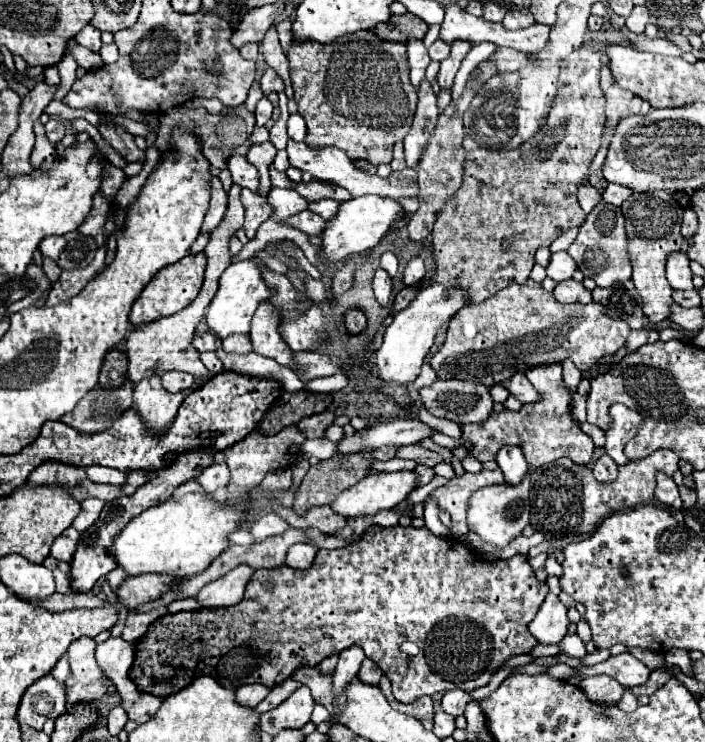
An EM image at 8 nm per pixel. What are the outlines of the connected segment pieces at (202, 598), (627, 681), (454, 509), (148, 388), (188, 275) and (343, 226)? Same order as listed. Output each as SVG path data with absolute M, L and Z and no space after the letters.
M238 566L230 574L210 582L196 600L200 608L228 608L244 598L244 588L250 582L254 570L250 566Z
M628 652L618 654L618 656L610 656L606 662L600 662L596 666L582 666L576 671L577 674L570 678L570 683L574 685L577 685L582 680L581 675L588 677L607 674L612 678L616 678L622 686L646 684L648 676L650 676L650 670Z
M500 468L496 470L482 470L478 474L464 472L462 476L452 478L446 486L432 492L432 496L438 500L440 508L446 510L452 518L452 524L448 526L452 536L466 536L468 524L466 524L466 510L468 510L468 498L472 492L476 492L482 486L488 484L502 484L504 474Z
M154 376L154 378L148 378L148 380L142 380L136 390L134 390L134 410L140 414L142 422L154 432L154 434L162 434L176 418L178 414L178 408L182 404L184 396L176 396L176 394L170 394L168 390L162 388L162 382L160 382L160 376Z
M188 254L186 258L182 258L182 262L164 266L154 278L152 282L142 290L140 298L134 302L132 312L130 312L130 322L136 324L146 324L152 322L156 318L162 316L170 316L176 314L180 310L184 310L200 292L202 286L202 278L204 278L204 268L206 268L206 254Z
M358 196L348 202L342 202L338 208L338 214L326 222L326 228L320 234L320 238L322 238L322 246L320 246L322 264L330 266L330 264L336 264L352 254L374 248L382 240L382 236L390 230L390 226L394 224L394 218L402 212L404 210L396 200L382 198L382 196Z

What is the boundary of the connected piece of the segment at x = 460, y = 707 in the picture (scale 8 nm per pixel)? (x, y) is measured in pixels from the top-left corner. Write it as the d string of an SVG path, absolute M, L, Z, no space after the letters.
M452 690L452 692L446 692L442 696L442 710L452 714L452 716L460 716L464 714L466 710L466 704L470 702L470 694L468 692L462 692L462 690Z

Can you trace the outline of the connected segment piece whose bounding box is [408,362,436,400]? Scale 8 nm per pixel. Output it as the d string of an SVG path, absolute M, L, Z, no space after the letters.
M424 362L424 364L422 364L422 372L420 372L420 376L418 376L412 384L408 384L408 392L410 392L412 400L418 400L418 390L420 390L422 386L428 386L428 384L434 382L434 380L436 380L434 370L430 368L428 362Z

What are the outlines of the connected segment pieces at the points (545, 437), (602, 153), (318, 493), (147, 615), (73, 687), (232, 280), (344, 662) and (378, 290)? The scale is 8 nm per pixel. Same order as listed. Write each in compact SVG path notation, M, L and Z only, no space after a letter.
M558 362L542 364L526 370L528 380L544 394L544 400L540 404L524 404L518 412L494 412L486 422L482 424L466 424L462 428L462 438L472 442L472 456L480 462L496 458L498 450L506 444L520 446L524 450L524 456L530 466L538 468L542 464L554 462L558 458L570 458L576 464L588 464L594 454L594 442L588 434L580 430L579 423L570 414L570 394L564 388L558 388L562 382L562 366Z
M604 62L602 64L602 70L600 70L600 86L604 90L604 96L606 96L606 116L608 116L608 124L604 128L604 138L602 138L602 148L598 150L592 166L590 166L590 172L596 172L602 164L604 164L604 158L606 158L606 150L608 150L608 144L610 144L610 138L614 134L614 126L618 124L618 118L626 116L628 110L630 110L630 102L636 98L632 92L628 90L622 90L616 80L612 78L612 72L608 68L608 64Z
M382 446L382 448L378 448L378 450L360 450L360 452L356 452L356 454L336 454L336 456L328 458L328 460L320 460L320 462L312 464L310 470L308 470L308 474L304 476L300 488L296 490L296 498L294 498L292 510L294 510L298 516L304 516L312 506L332 504L338 494L342 494L344 490L348 490L350 486L354 486L362 476L366 476L366 472L372 468L372 462L374 462L374 460L386 462L386 460L396 458L398 448L400 448L400 446Z
M158 606L158 608L152 608L150 612L144 612L144 614L130 614L128 618L126 618L126 626L124 626L124 630L122 630L122 638L126 640L126 642L136 642L138 638L142 638L142 634L148 630L148 626L154 622L154 620L158 620L160 616L166 616L168 614L168 610L166 610L166 606Z
M80 638L68 648L70 678L66 686L66 702L76 704L80 700L98 700L106 694L108 678L94 658L96 642L92 638Z
M254 258L230 264L228 270L220 278L220 288L218 288L214 300L208 306L208 314L206 314L208 328L214 334L218 334L220 338L226 338L230 334L248 334L250 332L250 320L252 320L256 308L260 306L260 302L270 300L270 296L272 296L272 290L264 282L262 270L254 262Z
M350 646L346 650L340 652L340 660L336 664L336 672L334 672L334 694L336 694L336 706L342 708L344 706L344 686L358 674L360 664L364 660L364 650L358 646Z
M382 268L376 270L374 280L372 280L372 288L374 288L376 300L380 302L380 306L388 306L388 300L392 294L392 278Z

